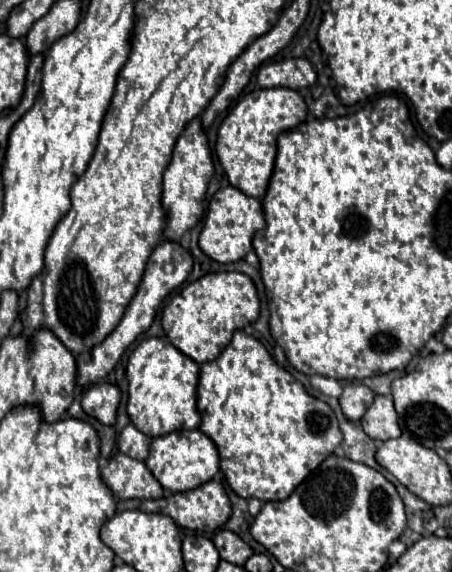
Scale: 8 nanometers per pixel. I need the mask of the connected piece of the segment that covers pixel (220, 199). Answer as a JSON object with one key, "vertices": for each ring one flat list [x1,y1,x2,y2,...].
{"vertices":[[227,186,223,190,217,190,215,196,209,202,209,210,203,222,203,230,199,234,199,248,215,262,227,264,227,262,237,262,245,258,247,252,253,250,251,238,257,230,265,226,263,220,263,208,259,198,245,196,233,186]]}

